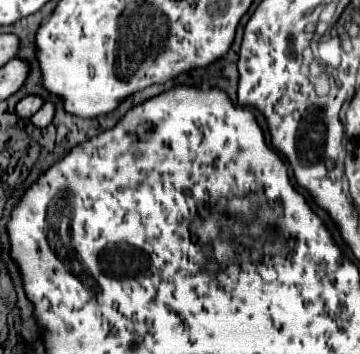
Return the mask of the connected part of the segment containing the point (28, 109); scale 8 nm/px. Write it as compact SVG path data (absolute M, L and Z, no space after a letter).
M25 96L25 98L17 104L17 114L19 114L21 118L31 118L41 106L43 106L43 98L41 98L41 96Z

